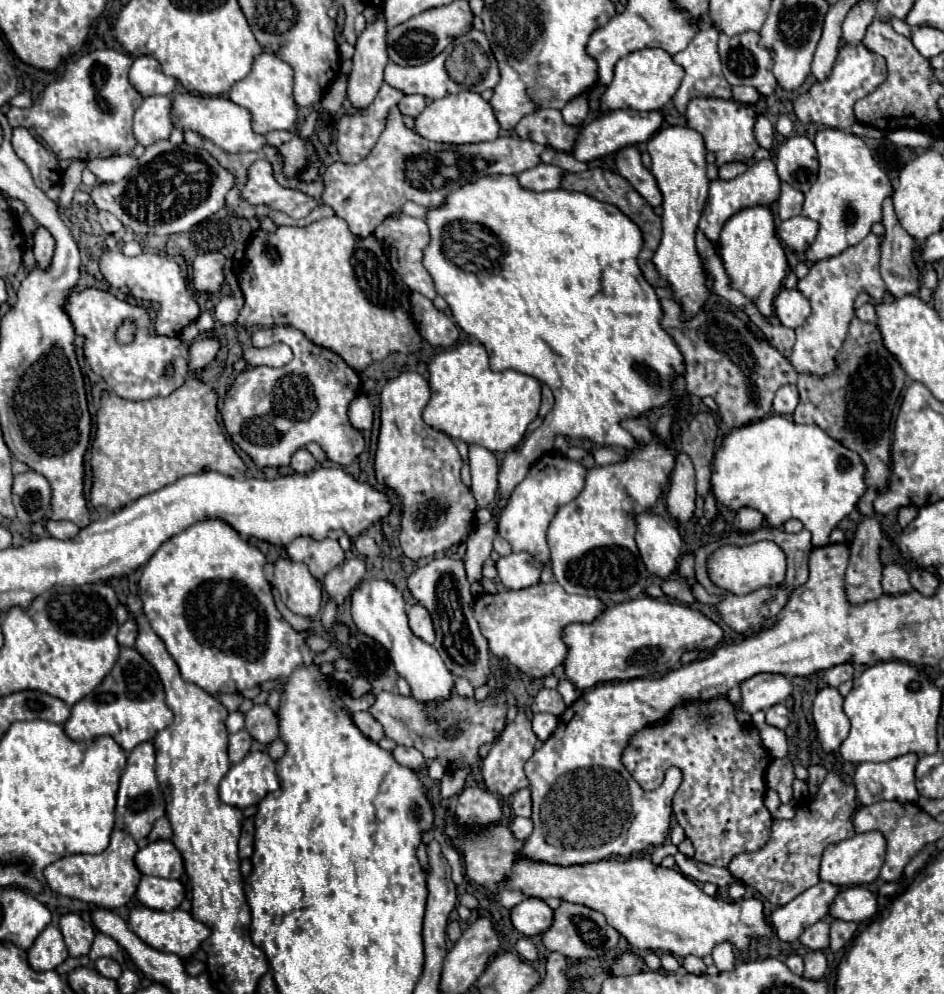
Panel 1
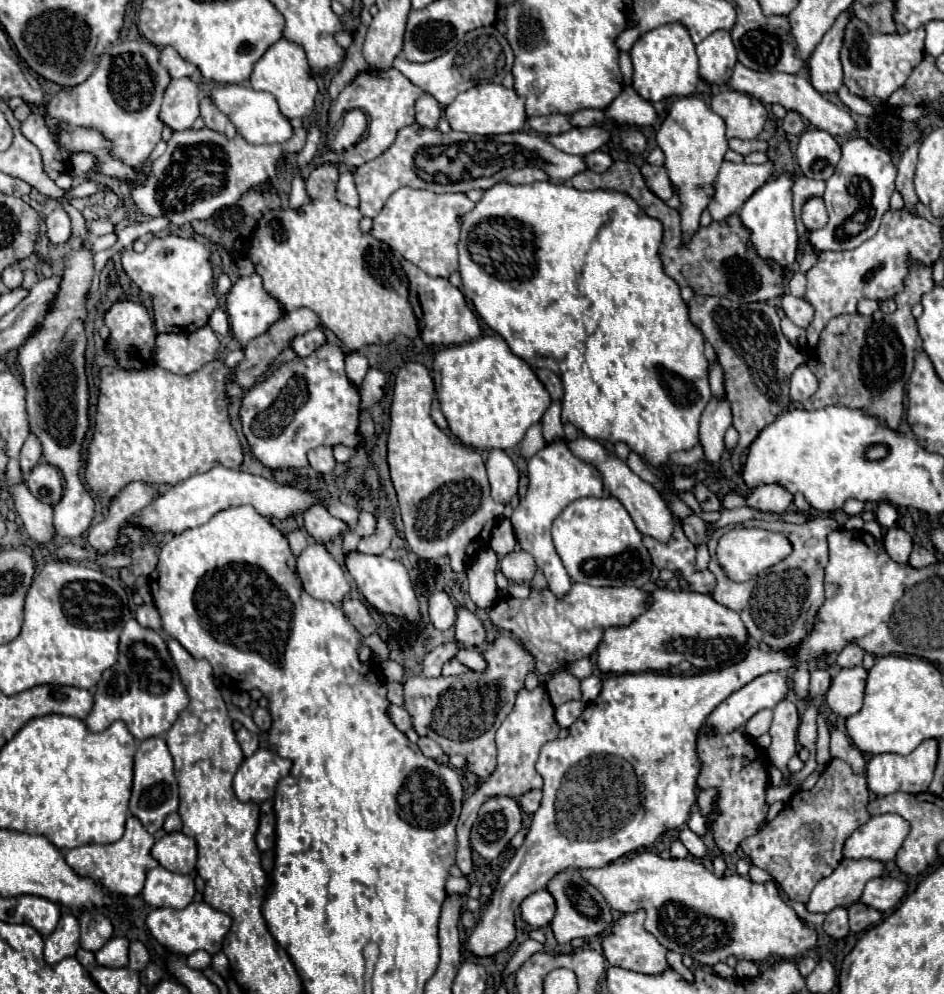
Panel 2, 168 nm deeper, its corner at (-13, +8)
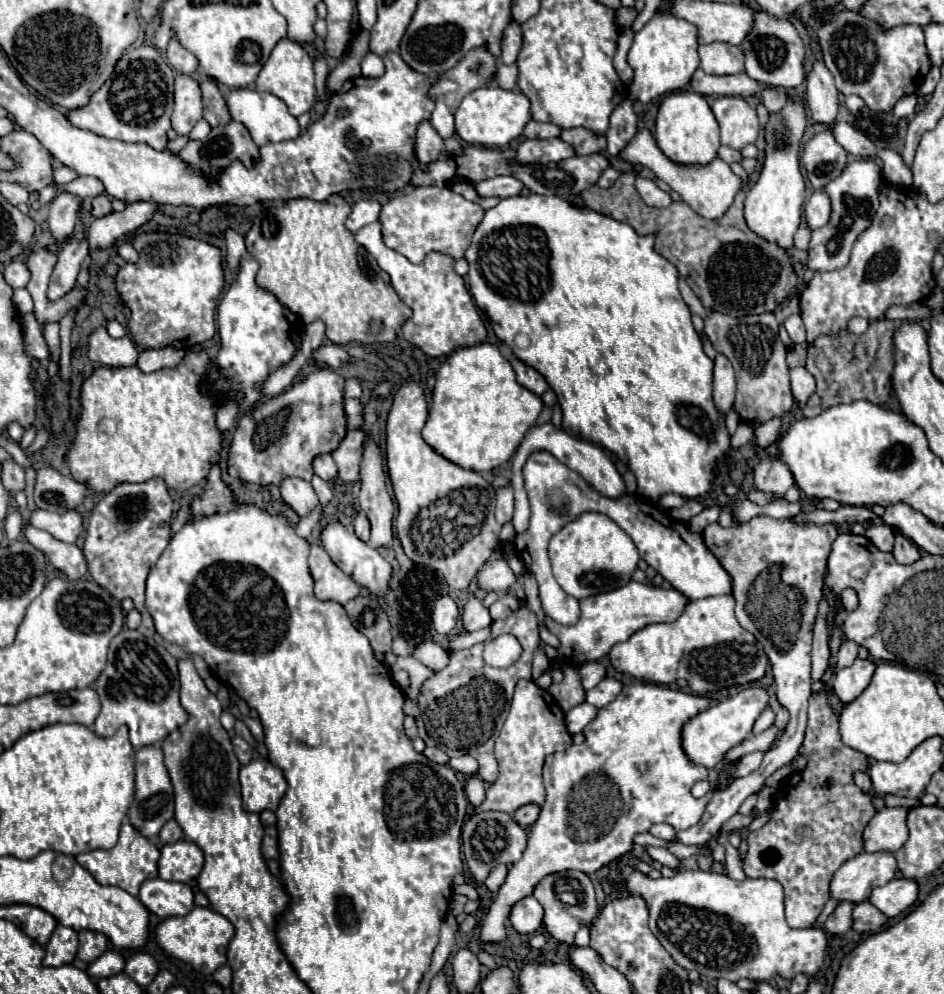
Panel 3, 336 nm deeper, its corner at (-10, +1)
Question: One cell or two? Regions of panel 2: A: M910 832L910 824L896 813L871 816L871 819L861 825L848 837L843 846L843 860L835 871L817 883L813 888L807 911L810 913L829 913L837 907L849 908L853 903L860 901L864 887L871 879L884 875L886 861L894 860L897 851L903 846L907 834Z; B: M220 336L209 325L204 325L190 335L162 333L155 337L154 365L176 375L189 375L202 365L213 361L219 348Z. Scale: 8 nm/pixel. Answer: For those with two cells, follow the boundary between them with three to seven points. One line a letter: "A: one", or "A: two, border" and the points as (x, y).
A: two, border (843, 858), (857, 859), (868, 857), (877, 858), (884, 862)
B: one

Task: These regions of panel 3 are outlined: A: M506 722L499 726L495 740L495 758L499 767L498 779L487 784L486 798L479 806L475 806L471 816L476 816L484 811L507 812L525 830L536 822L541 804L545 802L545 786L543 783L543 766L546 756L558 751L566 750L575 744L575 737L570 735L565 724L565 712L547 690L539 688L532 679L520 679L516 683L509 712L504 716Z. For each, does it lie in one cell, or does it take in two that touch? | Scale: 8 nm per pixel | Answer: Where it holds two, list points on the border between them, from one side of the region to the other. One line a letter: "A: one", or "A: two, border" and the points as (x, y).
A: two, border (540, 805), (538, 803), (525, 803), (513, 815)

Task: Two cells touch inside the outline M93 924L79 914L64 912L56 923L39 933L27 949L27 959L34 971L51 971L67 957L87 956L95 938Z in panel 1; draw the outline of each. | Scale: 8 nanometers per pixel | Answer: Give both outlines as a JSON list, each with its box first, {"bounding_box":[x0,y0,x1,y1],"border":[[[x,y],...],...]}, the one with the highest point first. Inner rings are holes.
[{"bounding_box":[56,912,95,957],"border":[[[64,912],[56,926],[62,932],[70,957],[87,956],[95,938],[93,924],[85,921],[80,913]]]},{"bounding_box":[27,923,69,971],"border":[[[56,923],[48,924],[27,949],[28,963],[34,971],[55,970],[67,957],[69,953]]]}]

